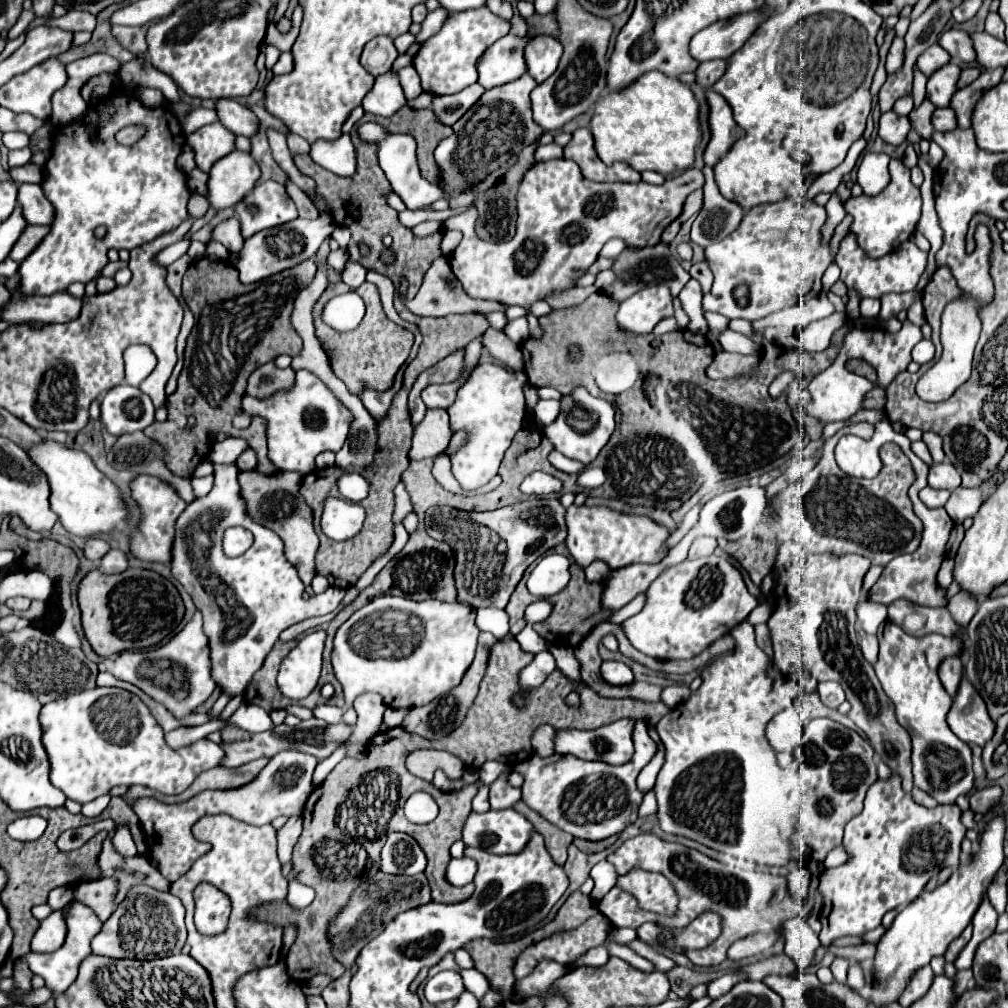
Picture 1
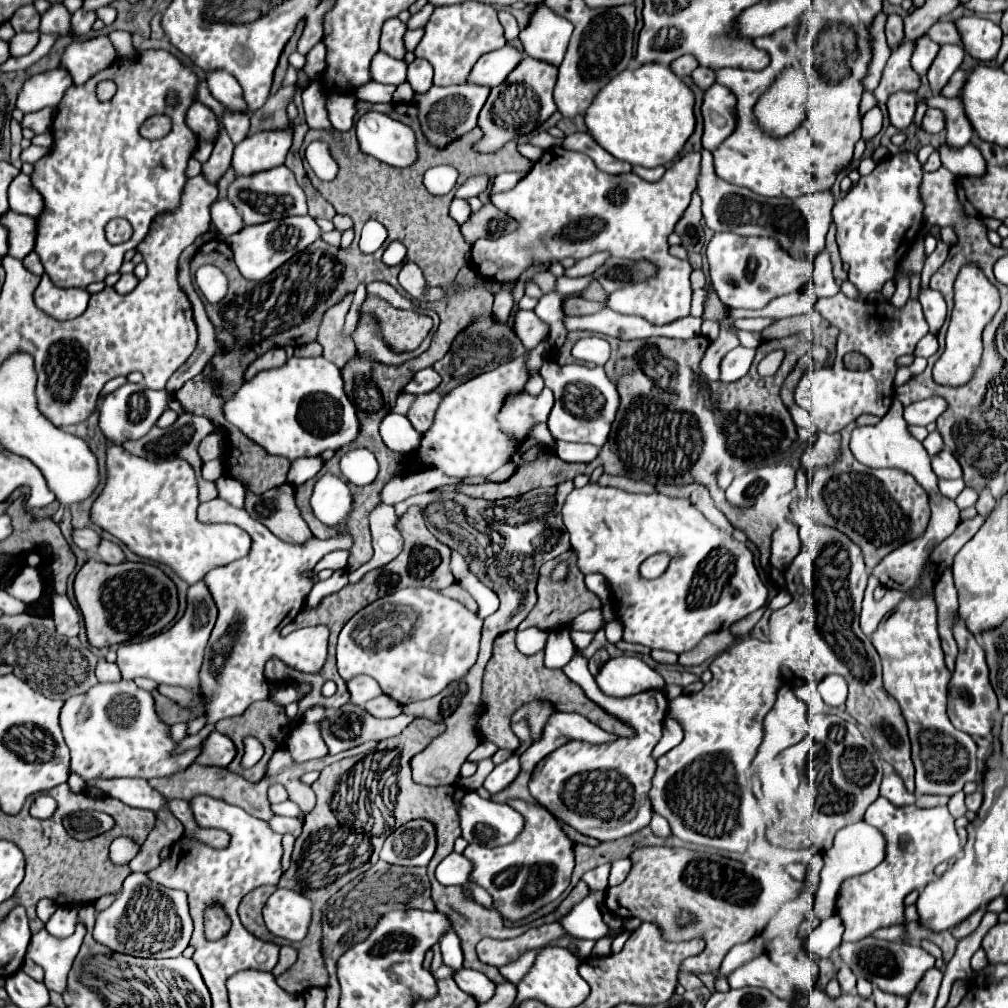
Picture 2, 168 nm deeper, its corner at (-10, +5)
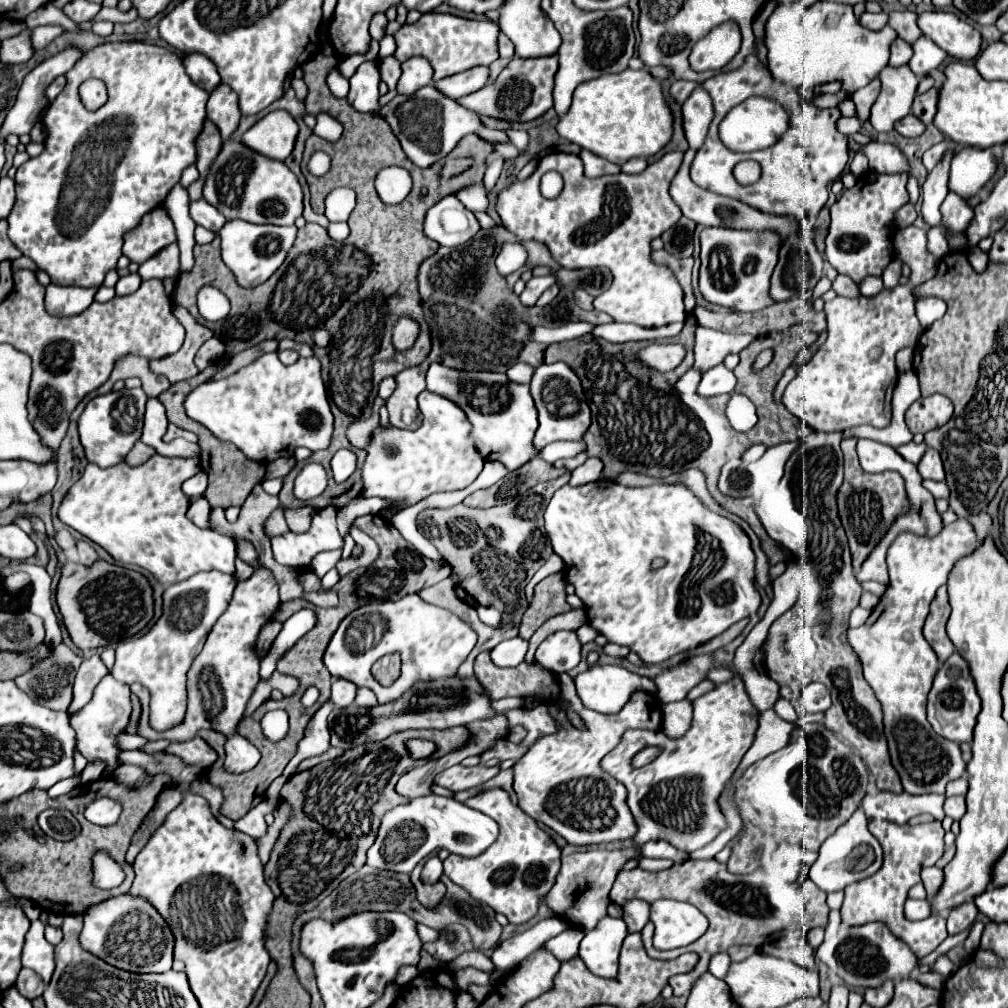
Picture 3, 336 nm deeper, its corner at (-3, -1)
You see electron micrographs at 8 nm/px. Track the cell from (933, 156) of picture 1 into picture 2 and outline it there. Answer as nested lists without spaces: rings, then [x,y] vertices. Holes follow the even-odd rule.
[[[942,144],[938,150],[942,166],[956,176],[982,176],[986,172],[986,162],[972,144],[962,146],[962,150],[950,150],[950,146]]]

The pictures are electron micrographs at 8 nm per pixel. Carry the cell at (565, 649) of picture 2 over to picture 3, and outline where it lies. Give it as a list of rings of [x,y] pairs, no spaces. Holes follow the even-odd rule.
[[[561,630],[547,636],[539,644],[535,658],[539,664],[543,664],[543,668],[555,674],[573,670],[581,662],[581,642],[577,638],[577,632]]]

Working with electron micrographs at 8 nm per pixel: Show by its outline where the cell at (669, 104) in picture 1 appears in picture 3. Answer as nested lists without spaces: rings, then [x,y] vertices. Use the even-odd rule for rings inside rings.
[[[645,68],[643,70],[623,70],[617,74],[607,74],[607,76],[599,76],[591,82],[583,82],[579,84],[579,88],[573,92],[573,102],[571,108],[559,116],[557,122],[557,132],[561,138],[579,144],[581,148],[623,166],[629,158],[649,158],[653,154],[657,154],[669,140],[673,134],[673,116],[671,110],[667,108],[667,102],[663,98],[661,92],[661,84],[657,78],[653,78]]]

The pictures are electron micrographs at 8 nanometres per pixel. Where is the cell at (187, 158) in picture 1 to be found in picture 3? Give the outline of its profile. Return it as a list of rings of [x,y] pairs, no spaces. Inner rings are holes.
[[[179,184],[169,192],[167,200],[165,200],[165,208],[167,214],[171,214],[173,224],[177,228],[177,240],[179,240],[179,262],[181,262],[181,272],[191,272],[193,268],[193,230],[195,230],[195,222],[189,216],[189,196],[185,192],[185,188]]]

